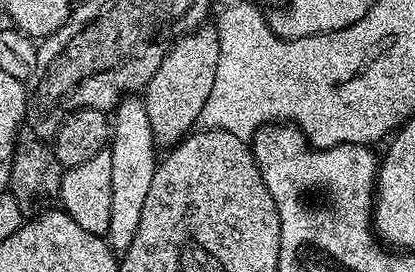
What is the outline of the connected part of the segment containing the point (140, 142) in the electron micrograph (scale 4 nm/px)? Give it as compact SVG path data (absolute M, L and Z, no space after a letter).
M143 97L121 98L120 105L114 111L114 125L110 130L110 228L106 235L107 245L117 255L122 256L130 248L134 232L138 232L142 207L146 204L158 165L156 150L158 143L152 135L150 116L146 116Z

